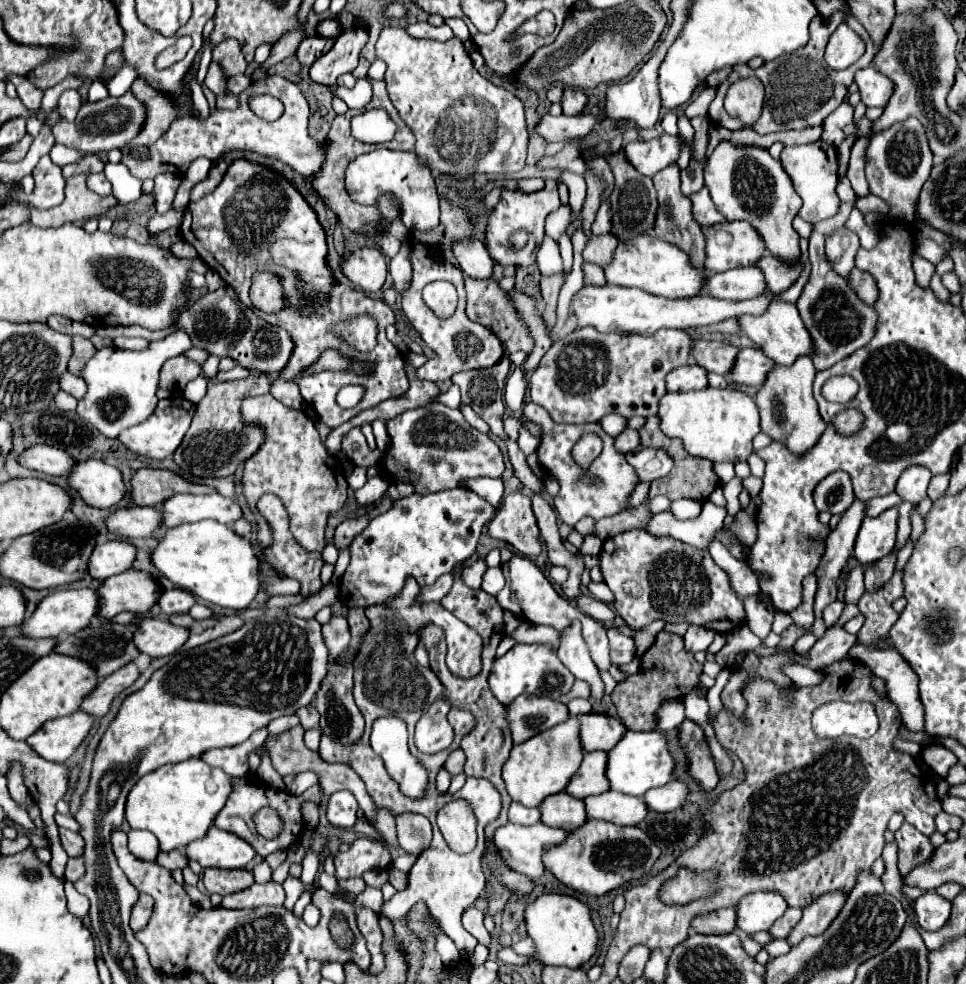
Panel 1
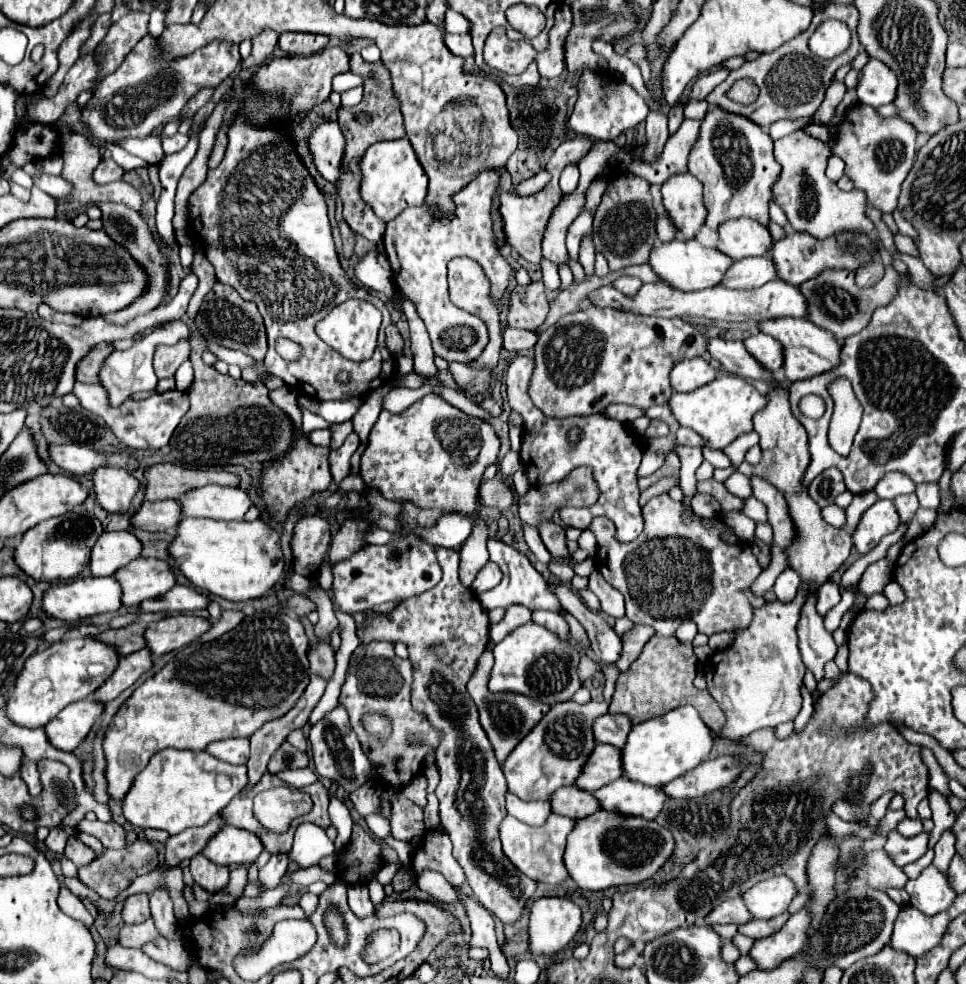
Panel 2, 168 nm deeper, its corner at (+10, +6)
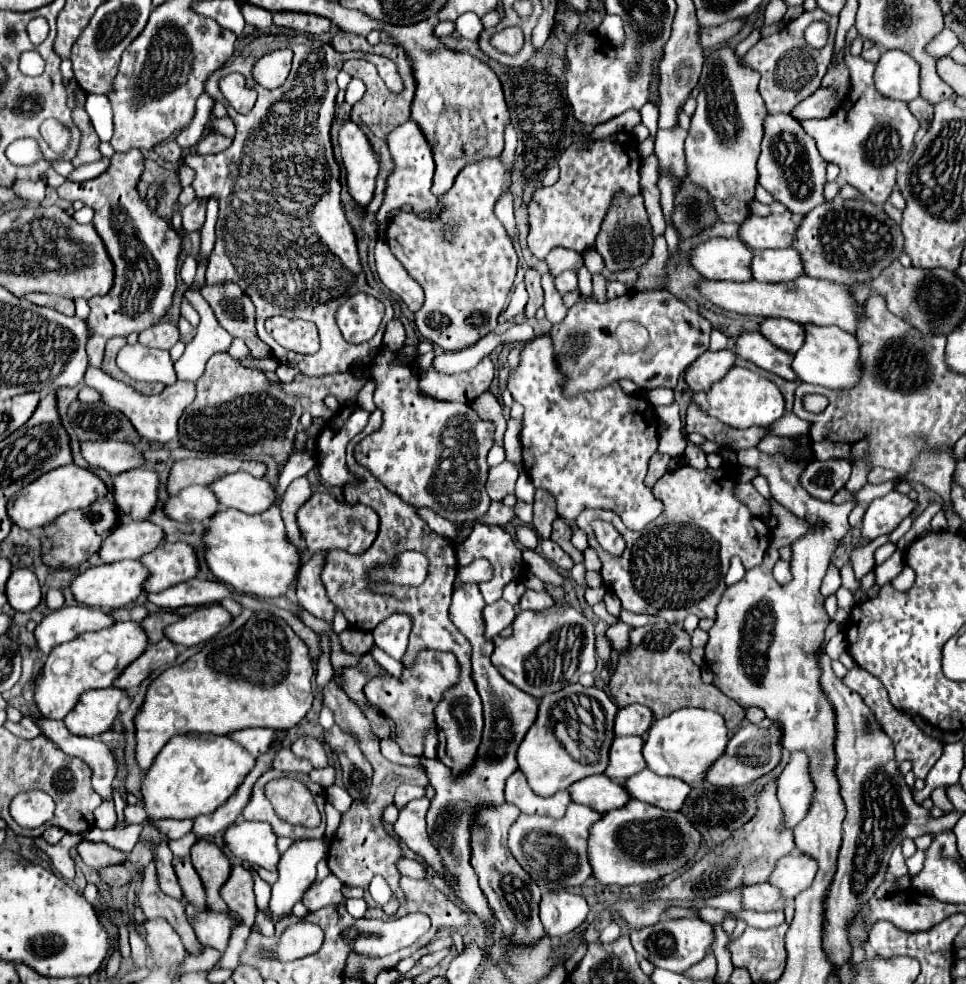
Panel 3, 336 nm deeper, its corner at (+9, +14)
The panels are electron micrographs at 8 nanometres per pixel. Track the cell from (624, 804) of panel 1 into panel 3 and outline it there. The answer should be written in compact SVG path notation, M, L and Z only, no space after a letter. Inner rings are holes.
M643 770L621 784L627 788L631 798L655 804L663 810L679 810L691 792L691 786L683 780L675 780L671 776L655 776L651 770Z

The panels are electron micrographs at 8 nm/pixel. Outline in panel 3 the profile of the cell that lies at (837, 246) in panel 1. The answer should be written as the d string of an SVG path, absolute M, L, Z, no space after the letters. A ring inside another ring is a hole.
M789 114L767 116L765 136L761 142L761 156L757 162L759 184L773 194L773 198L785 204L793 214L807 214L819 204L825 204L825 166L827 162L819 156L815 140L803 132L801 124Z

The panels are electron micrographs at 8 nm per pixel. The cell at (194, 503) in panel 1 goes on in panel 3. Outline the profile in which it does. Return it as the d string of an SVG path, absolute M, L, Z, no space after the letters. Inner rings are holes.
M247 472L227 474L209 486L221 506L235 508L245 514L261 514L275 500L273 486L265 478L253 478Z

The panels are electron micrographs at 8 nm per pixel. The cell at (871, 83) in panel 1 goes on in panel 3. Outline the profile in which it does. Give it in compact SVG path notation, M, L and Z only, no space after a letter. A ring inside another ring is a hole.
M887 50L875 66L875 88L881 96L909 102L919 96L919 64L909 54Z

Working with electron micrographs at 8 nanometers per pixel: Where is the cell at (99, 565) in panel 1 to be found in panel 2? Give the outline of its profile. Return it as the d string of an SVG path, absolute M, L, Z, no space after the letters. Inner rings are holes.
M104 532L92 548L92 576L112 576L118 568L136 560L142 552L142 542L132 532Z

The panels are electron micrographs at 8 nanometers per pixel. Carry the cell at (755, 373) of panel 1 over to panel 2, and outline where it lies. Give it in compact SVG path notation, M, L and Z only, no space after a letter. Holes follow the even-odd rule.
M756 332L748 336L744 342L748 352L754 354L764 368L770 368L770 372L778 372L782 368L784 356L782 356L782 344L778 340L774 340L764 332Z

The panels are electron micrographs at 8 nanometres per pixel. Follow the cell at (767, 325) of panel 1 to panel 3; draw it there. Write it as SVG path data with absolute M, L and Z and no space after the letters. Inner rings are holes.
M803 326L807 328L807 340L803 348L793 356L793 370L801 382L811 382L827 388L851 388L861 378L861 364L859 364L859 344L855 336L843 332L837 326Z

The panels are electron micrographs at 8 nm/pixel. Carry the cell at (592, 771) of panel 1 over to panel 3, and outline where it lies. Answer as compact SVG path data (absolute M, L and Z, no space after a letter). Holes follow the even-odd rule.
M623 736L615 738L609 752L609 766L605 776L615 782L623 782L629 776L645 770L645 760L641 754L643 738L639 736Z

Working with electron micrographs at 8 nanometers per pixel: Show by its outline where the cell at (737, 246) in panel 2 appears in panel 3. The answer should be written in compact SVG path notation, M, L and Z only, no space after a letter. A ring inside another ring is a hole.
M769 214L765 218L749 216L739 226L739 238L751 250L789 248L797 226L791 222L791 214Z

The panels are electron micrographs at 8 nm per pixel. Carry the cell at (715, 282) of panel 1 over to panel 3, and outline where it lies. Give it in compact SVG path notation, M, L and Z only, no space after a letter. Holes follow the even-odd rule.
M793 248L753 252L751 276L759 282L787 282L803 274L803 264Z

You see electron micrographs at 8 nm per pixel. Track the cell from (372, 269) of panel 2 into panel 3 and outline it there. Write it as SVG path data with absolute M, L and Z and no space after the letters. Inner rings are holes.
M409 120L403 126L395 128L395 132L387 134L387 146L393 158L393 174L389 176L387 188L385 188L385 200L381 204L381 208L375 214L375 222L377 222L377 230L381 228L381 224L389 218L389 212L401 206L409 206L415 214L425 214L425 212L435 212L440 209L439 199L431 196L431 180L433 180L433 156L431 156L431 148L427 144L427 140L423 140L423 134L419 130L419 126Z

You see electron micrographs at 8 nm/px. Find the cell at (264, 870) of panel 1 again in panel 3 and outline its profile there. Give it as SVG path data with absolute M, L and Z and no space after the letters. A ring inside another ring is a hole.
M241 864L233 866L233 872L229 880L221 888L221 898L229 906L229 910L235 910L243 922L251 928L255 920L255 894L253 894L253 878L247 868Z

